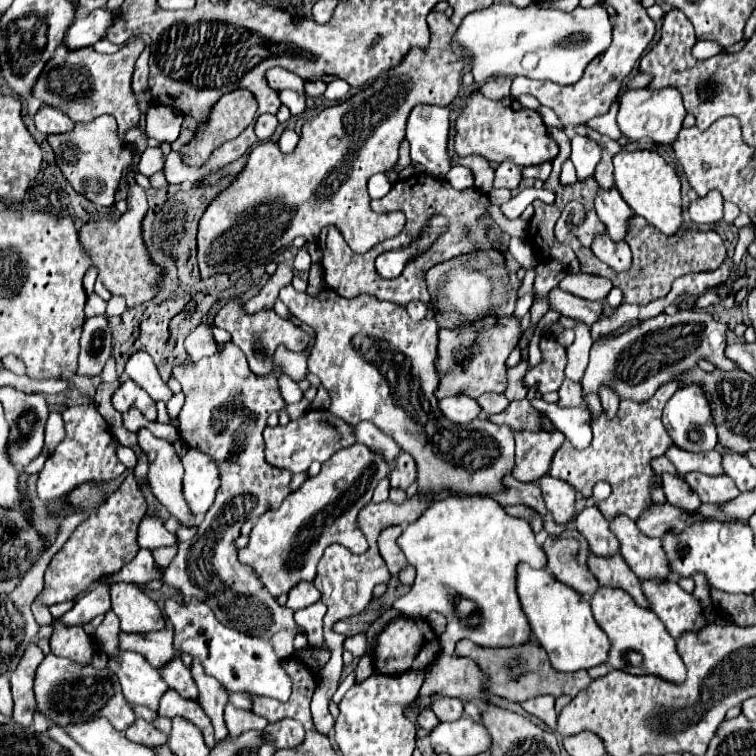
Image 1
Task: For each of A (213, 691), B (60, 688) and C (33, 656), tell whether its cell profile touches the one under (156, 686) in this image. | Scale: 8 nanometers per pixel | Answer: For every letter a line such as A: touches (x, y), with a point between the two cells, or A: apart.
A: apart
B: touches (119, 684)
C: apart

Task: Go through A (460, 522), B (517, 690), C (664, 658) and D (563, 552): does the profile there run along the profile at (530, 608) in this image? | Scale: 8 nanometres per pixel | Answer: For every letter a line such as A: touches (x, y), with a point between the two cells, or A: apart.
A: touches (519, 597)
B: touches (553, 666)
C: touches (601, 628)
D: touches (565, 584)

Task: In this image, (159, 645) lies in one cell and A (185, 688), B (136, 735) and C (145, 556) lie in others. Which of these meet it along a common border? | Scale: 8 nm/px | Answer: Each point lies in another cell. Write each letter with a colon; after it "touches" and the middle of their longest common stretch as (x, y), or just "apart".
A: touches (168, 662)
B: apart
C: apart

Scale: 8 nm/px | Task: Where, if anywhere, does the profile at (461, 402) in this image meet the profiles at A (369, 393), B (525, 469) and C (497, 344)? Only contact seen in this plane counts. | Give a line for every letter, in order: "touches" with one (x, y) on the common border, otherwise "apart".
A: touches (451, 420)
B: apart
C: touches (459, 394)

